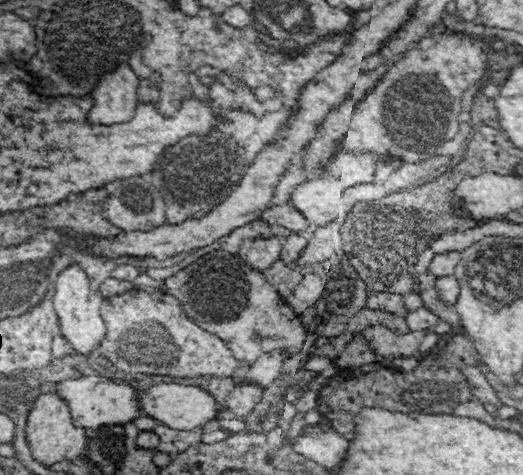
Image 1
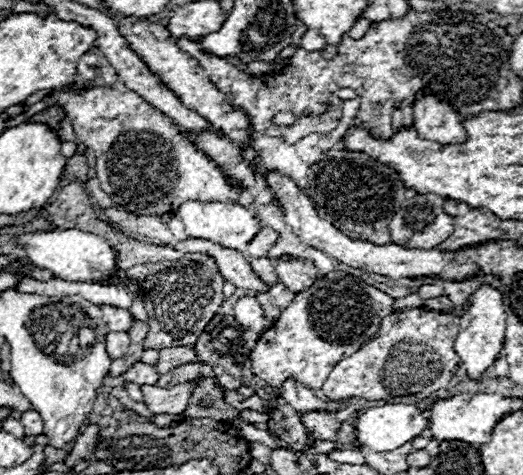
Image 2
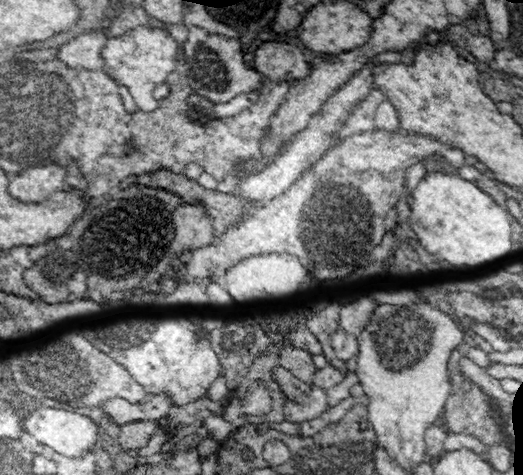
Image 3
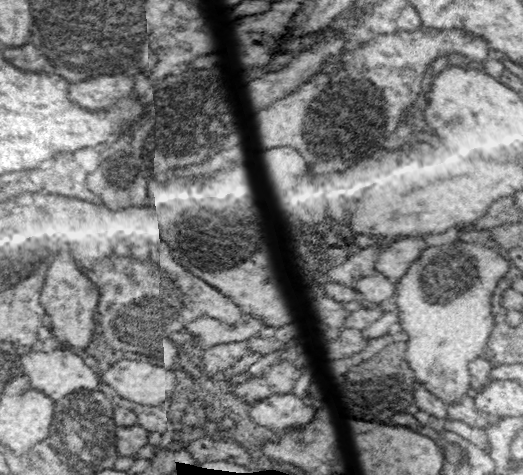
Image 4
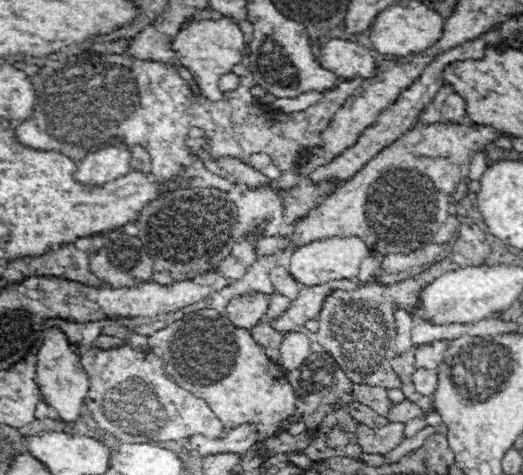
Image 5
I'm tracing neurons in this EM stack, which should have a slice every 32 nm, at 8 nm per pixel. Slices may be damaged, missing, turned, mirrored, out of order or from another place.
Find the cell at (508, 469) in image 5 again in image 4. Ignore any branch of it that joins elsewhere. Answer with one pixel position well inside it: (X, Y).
(479, 368)

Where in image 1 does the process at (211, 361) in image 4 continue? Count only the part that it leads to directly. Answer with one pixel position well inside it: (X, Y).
(243, 399)

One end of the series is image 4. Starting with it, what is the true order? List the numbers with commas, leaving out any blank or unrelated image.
4, 3, 5, 2, 1

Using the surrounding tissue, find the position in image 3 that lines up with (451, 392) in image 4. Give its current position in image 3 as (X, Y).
(410, 461)

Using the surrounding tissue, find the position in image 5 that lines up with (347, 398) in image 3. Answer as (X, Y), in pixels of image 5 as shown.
(426, 428)

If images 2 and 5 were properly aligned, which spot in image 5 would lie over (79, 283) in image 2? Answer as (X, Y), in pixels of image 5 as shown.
(464, 322)

